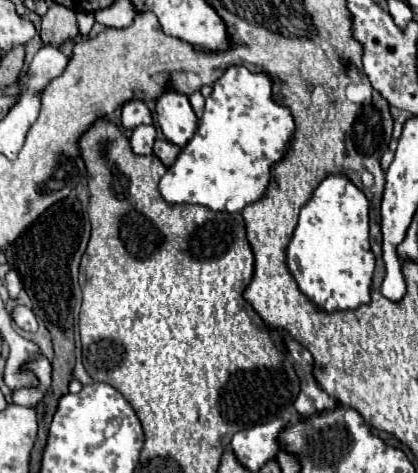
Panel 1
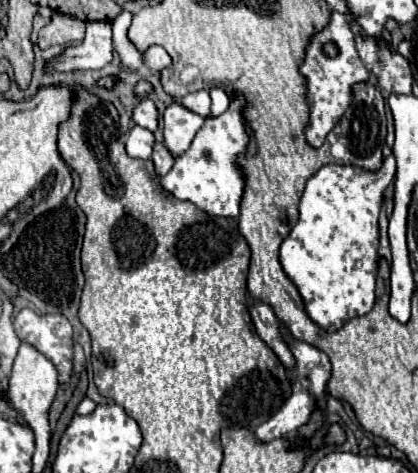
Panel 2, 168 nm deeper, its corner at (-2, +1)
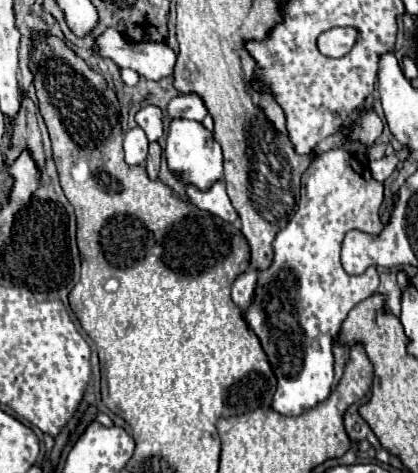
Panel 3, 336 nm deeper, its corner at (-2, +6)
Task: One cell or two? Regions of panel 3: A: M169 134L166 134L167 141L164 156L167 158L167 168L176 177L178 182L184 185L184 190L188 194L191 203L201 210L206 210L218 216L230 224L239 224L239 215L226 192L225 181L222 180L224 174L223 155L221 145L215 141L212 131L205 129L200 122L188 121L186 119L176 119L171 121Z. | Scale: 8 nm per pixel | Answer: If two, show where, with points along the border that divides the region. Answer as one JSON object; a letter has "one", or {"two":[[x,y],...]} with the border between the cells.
{"A":{"two":[[221,179],[206,190],[198,189],[189,184],[184,185]]}}

